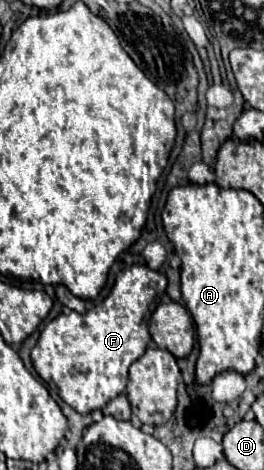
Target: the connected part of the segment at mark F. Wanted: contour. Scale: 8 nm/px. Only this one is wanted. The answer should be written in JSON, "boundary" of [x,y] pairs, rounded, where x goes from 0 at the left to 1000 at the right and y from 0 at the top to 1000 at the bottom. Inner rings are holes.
{"boundary":[[[549,564],[466,572],[420,623],[390,645],[330,666],[231,666],[170,691],[140,734],[117,747],[117,768],[163,811],[193,811],[223,828],[223,845],[292,879],[330,883],[390,870],[428,845],[458,840],[481,819],[489,777],[527,764],[572,734],[557,674],[580,640],[625,623],[633,594],[610,577],[572,577]]]}

